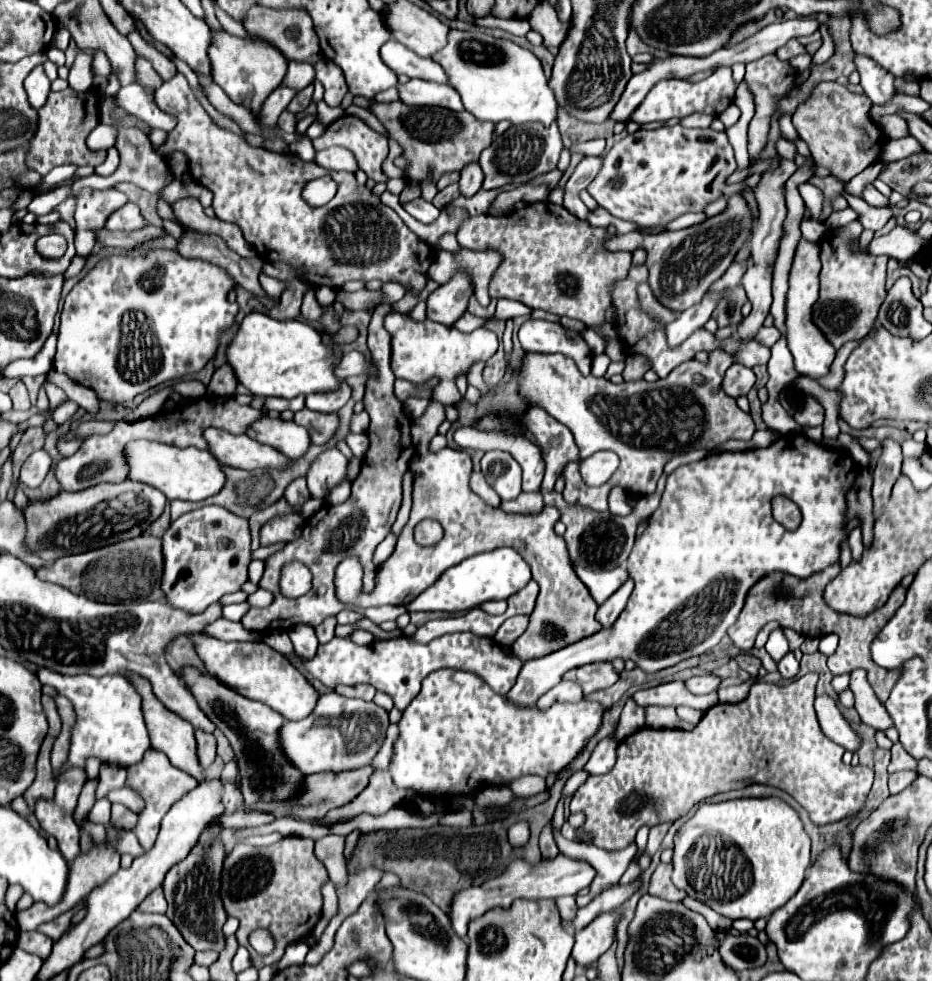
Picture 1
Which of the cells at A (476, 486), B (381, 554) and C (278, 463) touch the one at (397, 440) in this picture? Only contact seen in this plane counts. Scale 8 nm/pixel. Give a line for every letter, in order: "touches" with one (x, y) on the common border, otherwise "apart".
A: apart
B: touches (376, 547)
C: apart

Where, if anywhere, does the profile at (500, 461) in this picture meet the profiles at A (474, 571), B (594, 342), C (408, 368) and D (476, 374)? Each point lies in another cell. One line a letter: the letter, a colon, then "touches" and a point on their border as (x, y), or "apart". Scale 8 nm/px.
A: apart
B: apart
C: apart
D: apart

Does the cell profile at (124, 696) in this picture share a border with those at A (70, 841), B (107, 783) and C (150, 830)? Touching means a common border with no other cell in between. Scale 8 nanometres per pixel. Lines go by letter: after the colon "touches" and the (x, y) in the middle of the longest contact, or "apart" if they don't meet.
A: touches (69, 771)
B: touches (114, 764)
C: touches (140, 761)

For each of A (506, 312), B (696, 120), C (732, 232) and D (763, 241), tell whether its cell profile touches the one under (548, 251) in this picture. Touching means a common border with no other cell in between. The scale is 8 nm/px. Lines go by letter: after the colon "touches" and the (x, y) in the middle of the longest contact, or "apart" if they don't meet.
A: touches (516, 300)
B: apart
C: touches (613, 250)
D: apart

